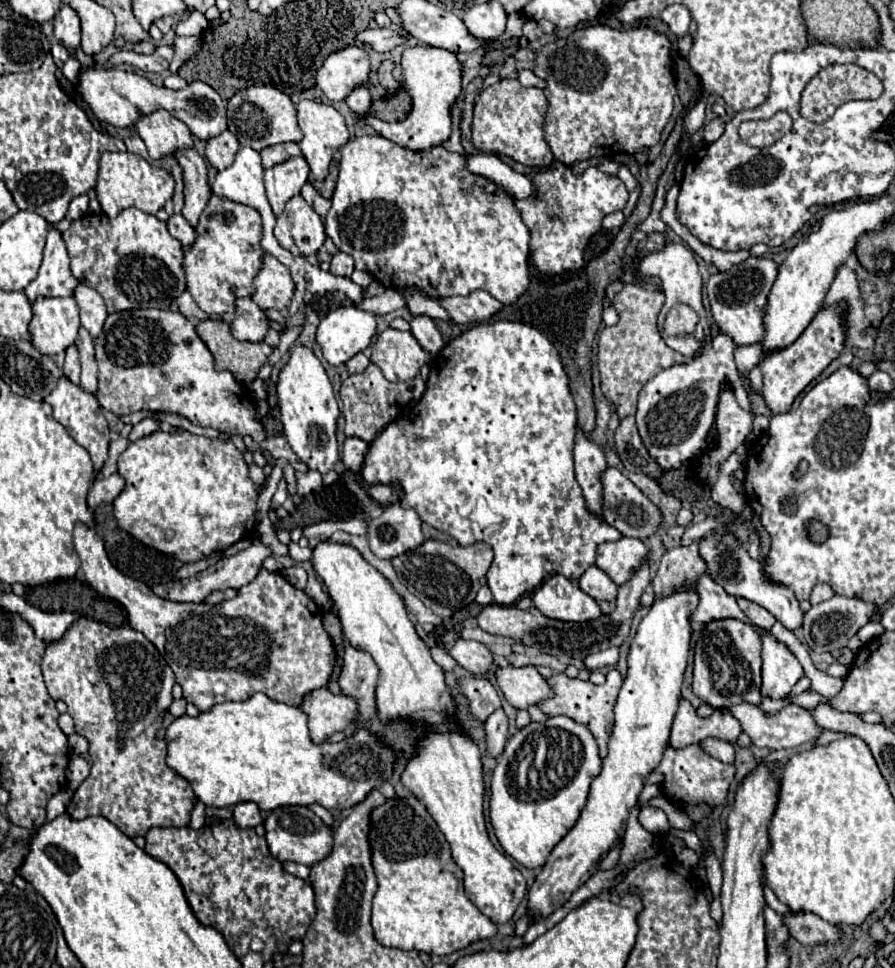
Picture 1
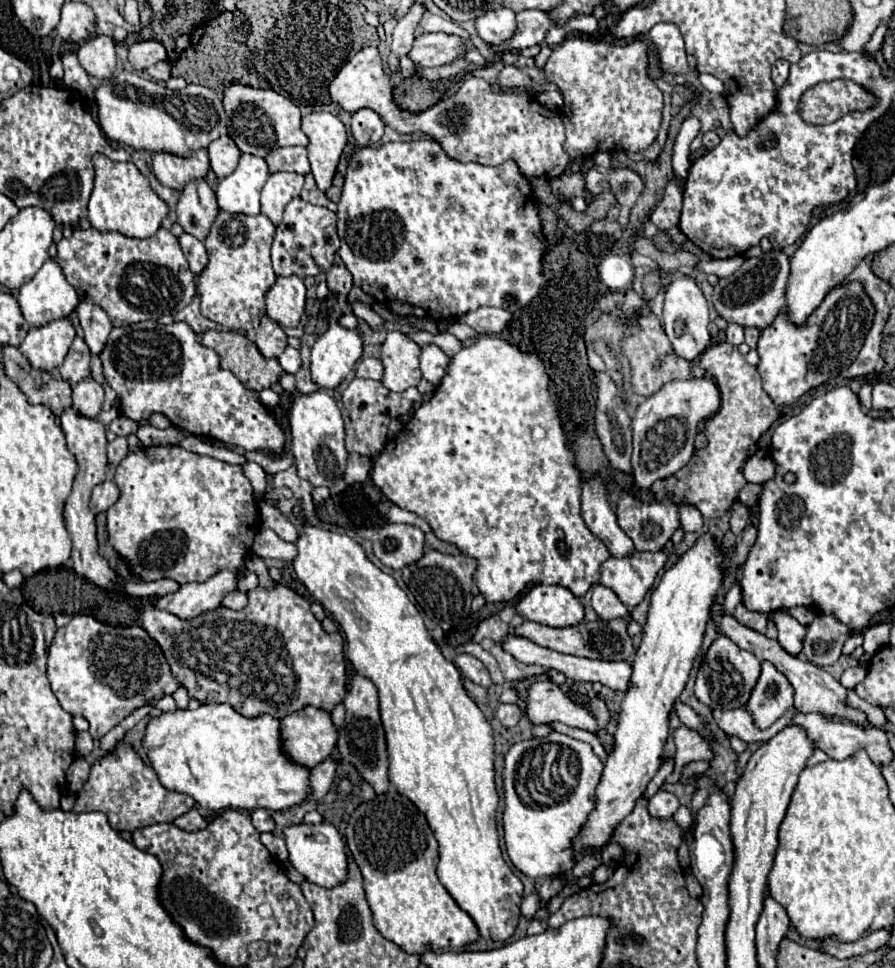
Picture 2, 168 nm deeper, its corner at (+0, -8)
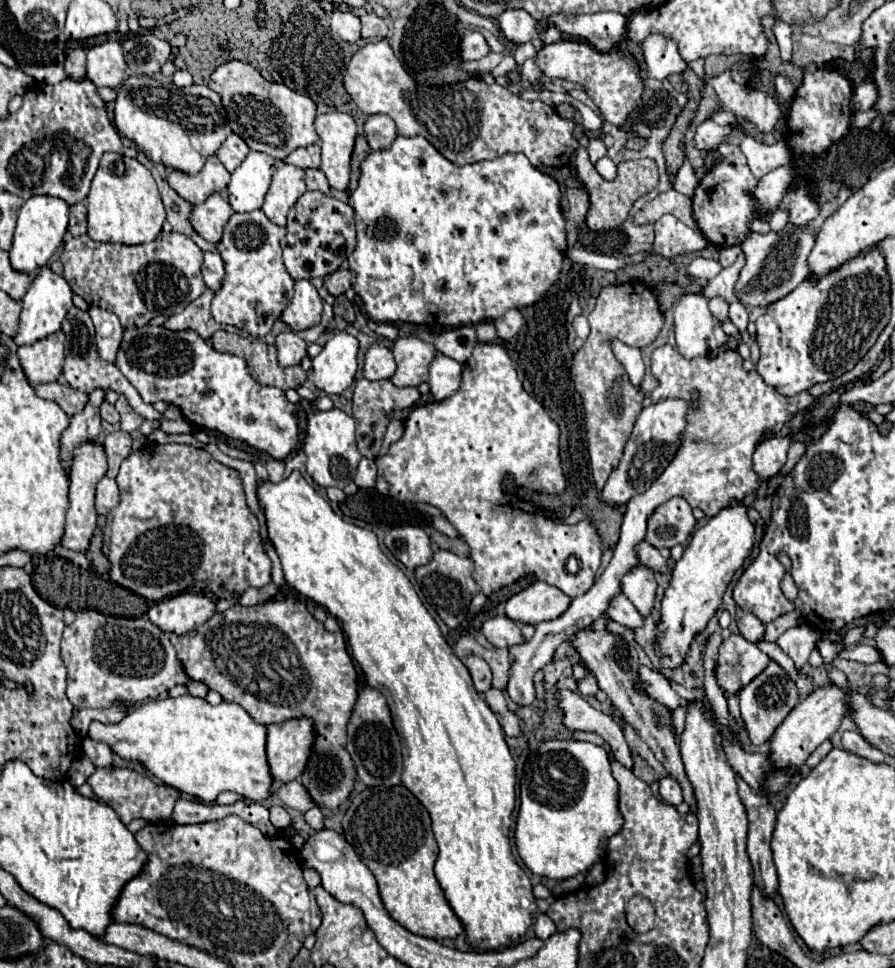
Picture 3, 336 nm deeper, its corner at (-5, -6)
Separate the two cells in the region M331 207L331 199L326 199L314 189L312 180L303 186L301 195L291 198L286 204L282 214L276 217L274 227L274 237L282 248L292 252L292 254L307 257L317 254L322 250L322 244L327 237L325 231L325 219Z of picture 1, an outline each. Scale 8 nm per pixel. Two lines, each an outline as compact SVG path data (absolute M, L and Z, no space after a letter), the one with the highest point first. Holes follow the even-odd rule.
M312 180L308 181L308 183L303 186L301 196L304 198L304 201L313 208L316 214L320 215L320 219L325 221L327 212L331 207L331 199L320 196L317 190L314 189Z
M301 195L292 197L276 217L273 233L282 248L300 257L317 254L327 237L324 221Z

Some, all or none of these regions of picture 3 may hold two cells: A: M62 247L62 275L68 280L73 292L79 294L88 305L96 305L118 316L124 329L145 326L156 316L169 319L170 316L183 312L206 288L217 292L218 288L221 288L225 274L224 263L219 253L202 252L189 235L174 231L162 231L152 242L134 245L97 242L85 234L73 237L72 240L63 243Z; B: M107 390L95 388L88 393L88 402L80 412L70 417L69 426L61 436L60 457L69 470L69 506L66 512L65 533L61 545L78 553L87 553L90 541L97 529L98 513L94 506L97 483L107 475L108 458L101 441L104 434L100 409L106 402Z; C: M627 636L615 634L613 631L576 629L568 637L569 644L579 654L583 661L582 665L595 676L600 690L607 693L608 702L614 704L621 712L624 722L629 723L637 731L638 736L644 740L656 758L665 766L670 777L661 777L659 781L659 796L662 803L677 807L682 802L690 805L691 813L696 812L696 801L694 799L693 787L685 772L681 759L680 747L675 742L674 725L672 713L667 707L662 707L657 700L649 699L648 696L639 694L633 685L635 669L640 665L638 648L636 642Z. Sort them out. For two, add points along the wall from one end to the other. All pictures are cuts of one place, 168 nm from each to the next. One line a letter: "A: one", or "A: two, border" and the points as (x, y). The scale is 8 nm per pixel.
A: two, border (202, 252), (200, 273), (206, 287)
B: two, border (100, 440), (89, 439), (81, 441), (72, 450), (72, 460), (69, 469)
C: two, border (670, 777), (682, 789), (684, 801)

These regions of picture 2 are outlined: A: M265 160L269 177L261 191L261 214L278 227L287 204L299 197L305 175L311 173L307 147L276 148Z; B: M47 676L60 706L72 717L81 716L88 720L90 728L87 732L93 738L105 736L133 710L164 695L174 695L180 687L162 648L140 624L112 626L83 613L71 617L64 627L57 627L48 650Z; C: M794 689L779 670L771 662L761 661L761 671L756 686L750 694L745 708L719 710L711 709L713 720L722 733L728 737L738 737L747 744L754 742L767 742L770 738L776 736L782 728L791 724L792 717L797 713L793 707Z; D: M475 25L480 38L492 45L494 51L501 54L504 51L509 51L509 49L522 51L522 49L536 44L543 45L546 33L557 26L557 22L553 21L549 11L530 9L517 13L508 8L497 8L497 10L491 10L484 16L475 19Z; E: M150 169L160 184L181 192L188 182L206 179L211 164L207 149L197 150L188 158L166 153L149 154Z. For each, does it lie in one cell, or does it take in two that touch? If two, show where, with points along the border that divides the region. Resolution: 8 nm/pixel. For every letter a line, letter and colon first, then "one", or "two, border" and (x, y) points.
A: two, border (269, 173), (284, 170), (304, 175)
B: one
C: two, border (793, 707), (790, 707), (765, 729), (758, 727), (744, 709)
D: two, border (517, 13), (515, 32), (510, 38), (492, 46)
E: one

